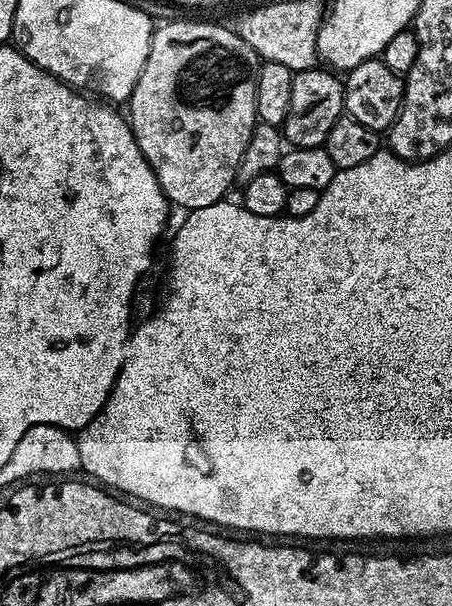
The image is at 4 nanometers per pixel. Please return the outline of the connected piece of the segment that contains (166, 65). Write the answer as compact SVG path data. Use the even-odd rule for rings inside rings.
M174 20L171 24L162 24L153 29L148 58L144 62L144 70L136 82L134 92L128 101L128 123L144 158L150 164L150 168L156 174L158 185L162 187L167 201L171 205L179 204L182 210L193 210L200 206L212 206L217 200L223 199L230 187L235 187L237 167L244 156L244 150L248 147L249 139L252 138L253 130L259 123L258 111L256 110L256 82L258 81L258 69L260 59L252 46L244 42L238 36L233 27L225 28L222 24L205 24L202 20Z

